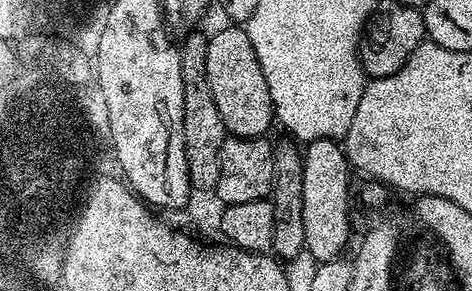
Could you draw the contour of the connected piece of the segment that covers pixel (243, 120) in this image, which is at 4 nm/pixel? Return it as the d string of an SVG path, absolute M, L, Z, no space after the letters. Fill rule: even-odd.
M237 23L226 26L226 29L221 29L209 37L205 60L207 83L211 87L215 107L219 107L219 119L223 119L225 132L229 137L265 137L268 129L275 125L275 114L271 91L267 91L267 79L263 79L263 67L259 67L259 55L255 55L255 47L251 47L251 39L245 28Z

